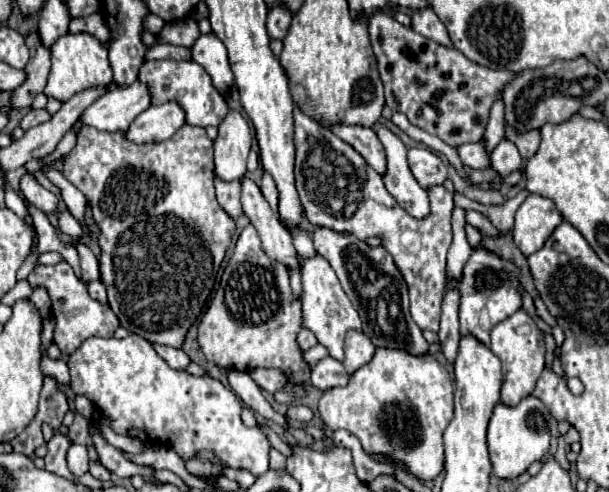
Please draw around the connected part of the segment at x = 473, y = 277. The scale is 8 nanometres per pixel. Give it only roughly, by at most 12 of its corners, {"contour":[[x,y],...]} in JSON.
{"contour":[[476,249],[460,281],[460,335],[490,331],[522,307],[518,269]]}

